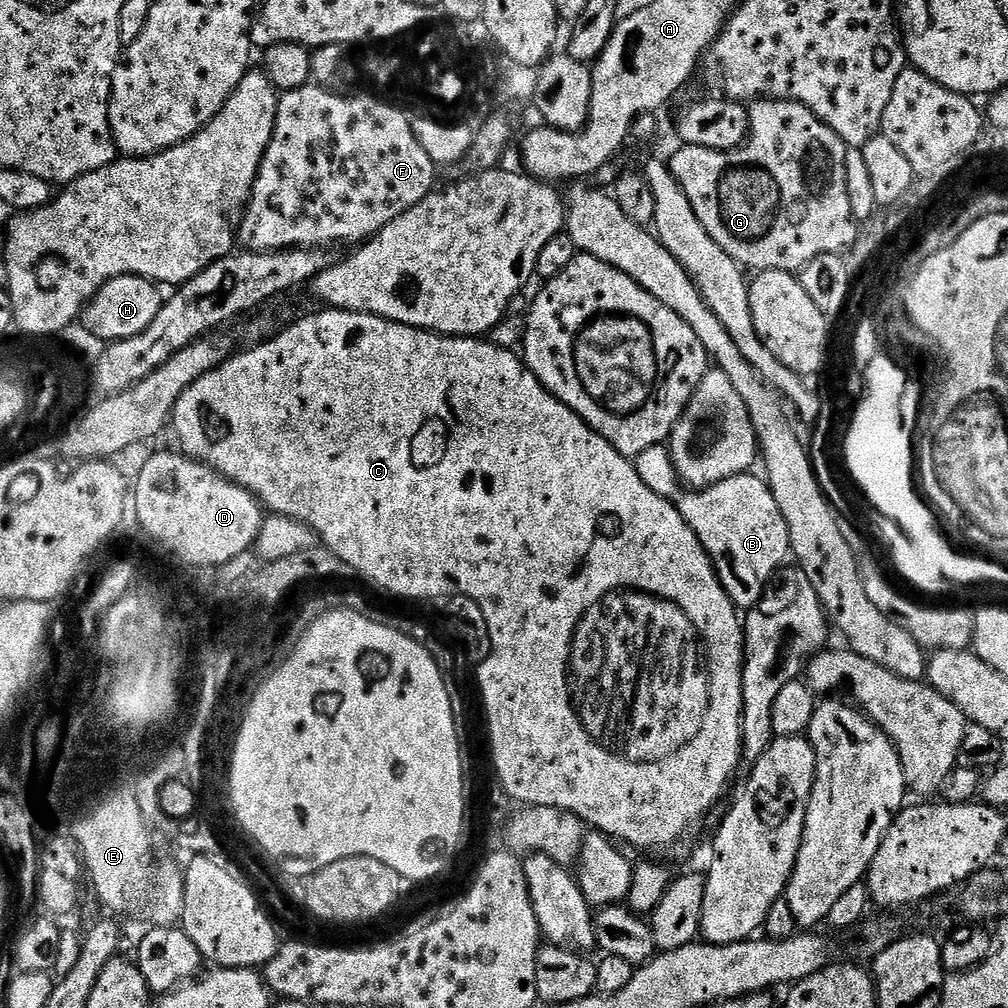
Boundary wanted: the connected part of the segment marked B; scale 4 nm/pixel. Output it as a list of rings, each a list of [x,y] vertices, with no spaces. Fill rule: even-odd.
[[[664,446],[642,450],[634,463],[642,482],[672,501],[694,534],[698,534],[726,594],[736,603],[737,609],[754,607],[764,597],[764,590],[772,583],[772,577],[787,561],[784,559],[790,556],[788,527],[767,483],[761,477],[759,480],[753,474],[745,474],[731,476],[709,488],[689,490],[676,474],[671,451]]]

